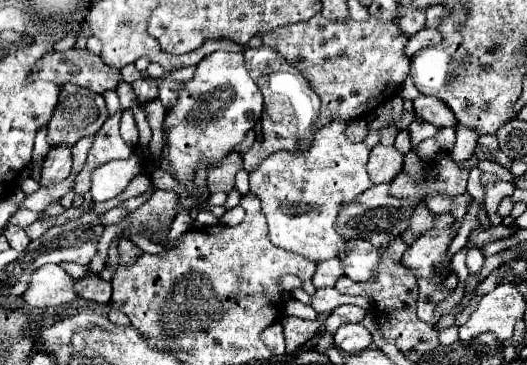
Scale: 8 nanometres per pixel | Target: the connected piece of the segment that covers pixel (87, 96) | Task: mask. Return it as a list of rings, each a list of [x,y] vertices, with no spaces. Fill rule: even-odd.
[[[66,83],[60,91],[54,117],[48,123],[48,141],[58,145],[62,131],[74,133],[76,139],[96,133],[106,121],[106,103],[102,95],[90,93],[74,83]]]

